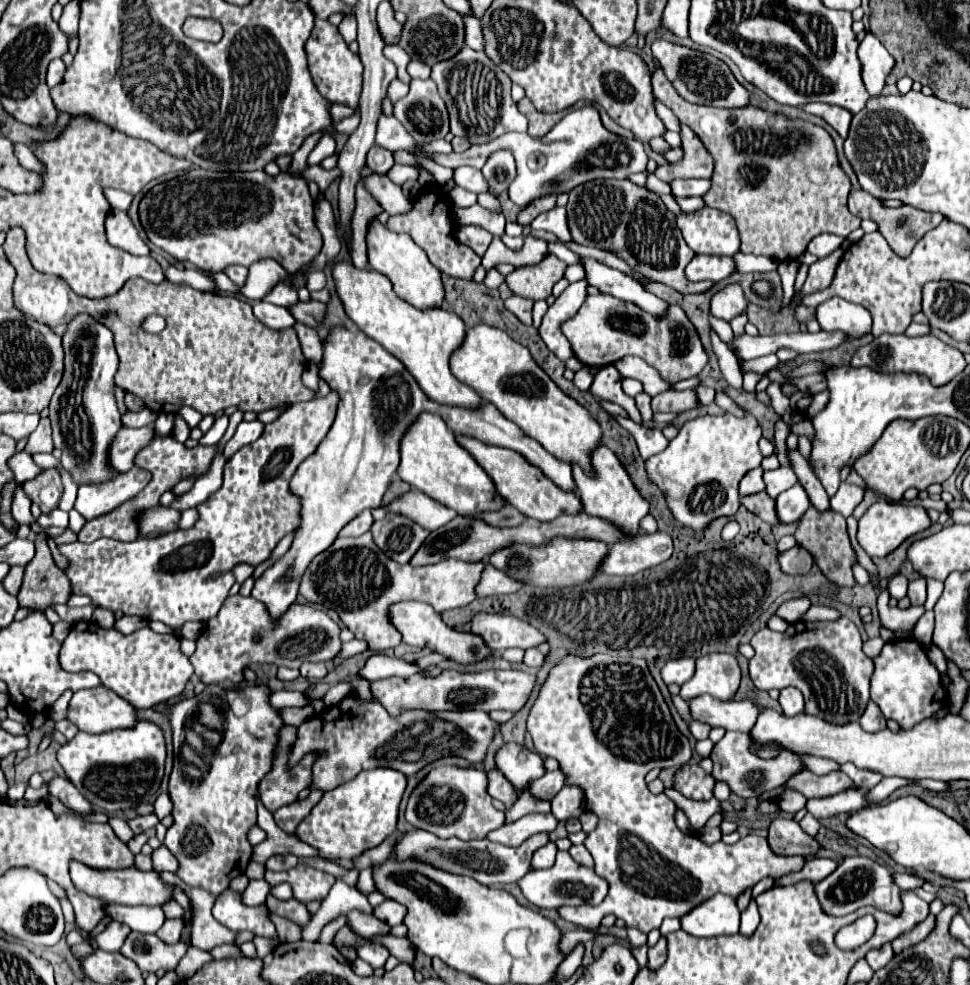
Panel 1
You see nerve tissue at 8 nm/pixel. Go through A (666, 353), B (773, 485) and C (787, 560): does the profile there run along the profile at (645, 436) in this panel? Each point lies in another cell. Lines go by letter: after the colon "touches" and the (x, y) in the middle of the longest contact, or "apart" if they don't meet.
A: apart
B: apart
C: apart

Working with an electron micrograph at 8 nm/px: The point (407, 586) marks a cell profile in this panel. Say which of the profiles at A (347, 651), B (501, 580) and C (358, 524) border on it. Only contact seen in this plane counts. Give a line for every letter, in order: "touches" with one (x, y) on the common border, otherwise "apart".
A: touches (364, 641)
B: touches (480, 580)
C: touches (353, 536)

